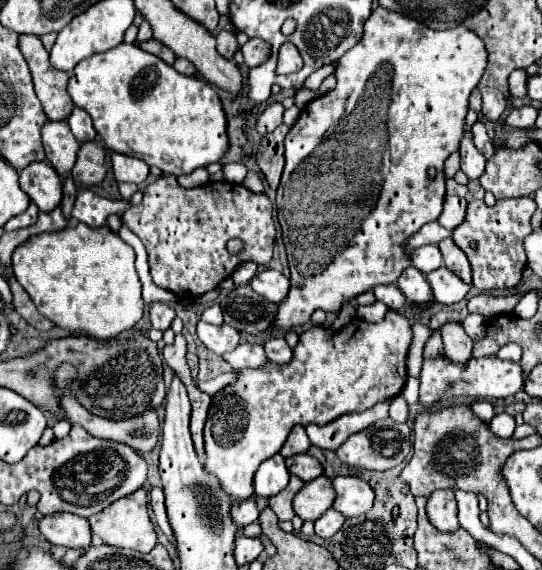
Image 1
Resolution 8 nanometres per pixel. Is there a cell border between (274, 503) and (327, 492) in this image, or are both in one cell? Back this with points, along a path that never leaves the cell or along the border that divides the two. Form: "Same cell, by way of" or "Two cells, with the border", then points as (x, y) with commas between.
Two cells, with the border (296, 516), (295, 510), (292, 508), (292, 502), (295, 498), (295, 495), (304, 487), (304, 484)

